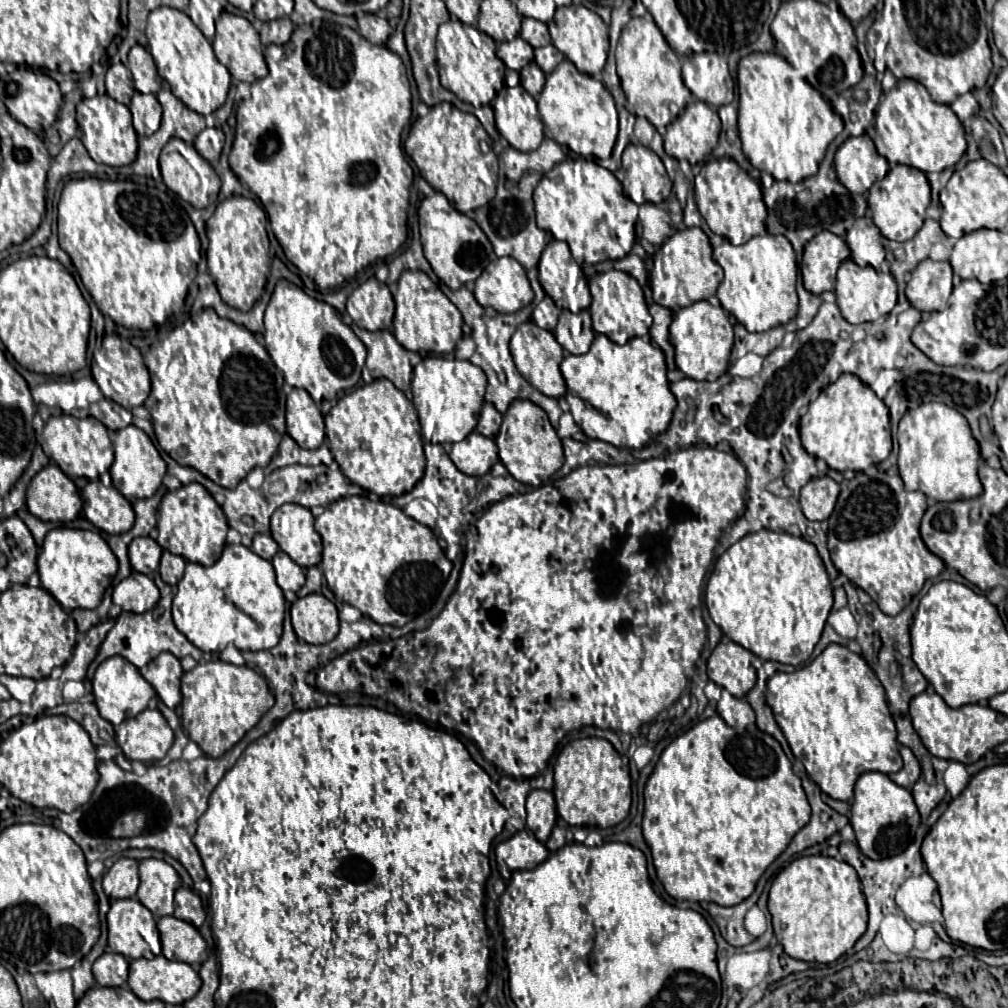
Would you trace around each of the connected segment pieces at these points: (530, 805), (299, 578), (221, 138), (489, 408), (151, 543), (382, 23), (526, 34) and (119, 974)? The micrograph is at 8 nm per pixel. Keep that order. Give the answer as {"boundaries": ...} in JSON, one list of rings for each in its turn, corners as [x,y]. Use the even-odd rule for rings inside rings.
{"boundaries":[[[[535,789],[527,795],[527,829],[533,831],[533,835],[539,841],[547,841],[551,835],[551,829],[557,821],[557,809],[555,809],[555,797],[551,791]]],[[[279,551],[271,563],[273,563],[275,573],[277,573],[277,585],[283,591],[299,591],[305,585],[303,567],[299,567],[287,553]]],[[[203,129],[197,139],[195,139],[195,149],[201,153],[201,157],[205,157],[209,163],[217,163],[221,149],[225,143],[225,135],[221,129]]],[[[485,403],[481,409],[479,423],[477,423],[477,431],[485,437],[495,437],[497,429],[501,427],[501,419],[503,419],[503,415],[491,403]]],[[[137,537],[129,545],[129,559],[131,567],[139,573],[153,575],[159,569],[159,559],[161,559],[161,547],[157,545],[155,539],[151,537]]],[[[361,13],[357,15],[357,21],[359,21],[359,33],[367,41],[373,41],[379,45],[379,43],[385,43],[387,37],[391,35],[391,27],[387,19],[381,19],[373,13]]],[[[523,18],[521,25],[521,37],[533,45],[533,47],[543,47],[551,43],[551,37],[548,31],[548,26],[537,19]]],[[[103,953],[93,963],[93,975],[99,985],[123,987],[127,983],[127,959],[119,953]]]]}

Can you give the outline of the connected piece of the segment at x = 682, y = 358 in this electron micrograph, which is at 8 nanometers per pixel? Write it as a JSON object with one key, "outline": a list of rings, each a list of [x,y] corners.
{"outline":[[[697,301],[683,307],[675,313],[669,331],[675,347],[675,363],[687,377],[697,381],[715,381],[727,371],[733,347],[733,325],[729,323],[729,315],[721,305]]]}

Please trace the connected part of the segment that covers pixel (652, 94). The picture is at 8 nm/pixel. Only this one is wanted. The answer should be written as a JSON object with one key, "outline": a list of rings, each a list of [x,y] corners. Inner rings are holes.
{"outline":[[[651,15],[633,17],[625,25],[617,43],[615,57],[617,75],[627,97],[627,109],[637,117],[645,117],[657,131],[663,133],[665,127],[691,101],[691,91],[685,87],[681,79],[681,61],[665,41],[661,29],[655,25]]]}

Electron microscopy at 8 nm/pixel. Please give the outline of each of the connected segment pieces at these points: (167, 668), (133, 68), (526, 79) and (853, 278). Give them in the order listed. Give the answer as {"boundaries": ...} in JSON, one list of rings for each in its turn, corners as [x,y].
{"boundaries":[[[[161,653],[141,669],[141,675],[151,683],[159,699],[169,709],[175,709],[181,703],[183,695],[181,695],[179,683],[181,683],[183,669],[177,657],[173,657],[171,653]]],[[[141,45],[131,47],[129,71],[133,73],[133,83],[139,93],[157,93],[161,89],[163,79],[159,77],[155,61],[145,47],[141,47]]],[[[529,63],[525,65],[525,69],[519,71],[521,73],[521,85],[533,95],[533,97],[539,97],[543,85],[545,85],[545,73],[535,65],[535,63]]],[[[847,259],[841,263],[841,269],[837,271],[837,285],[835,285],[837,305],[841,309],[841,315],[853,323],[867,323],[877,321],[879,317],[887,315],[897,303],[897,283],[891,273],[875,271],[873,267],[859,267],[855,261]]]]}

